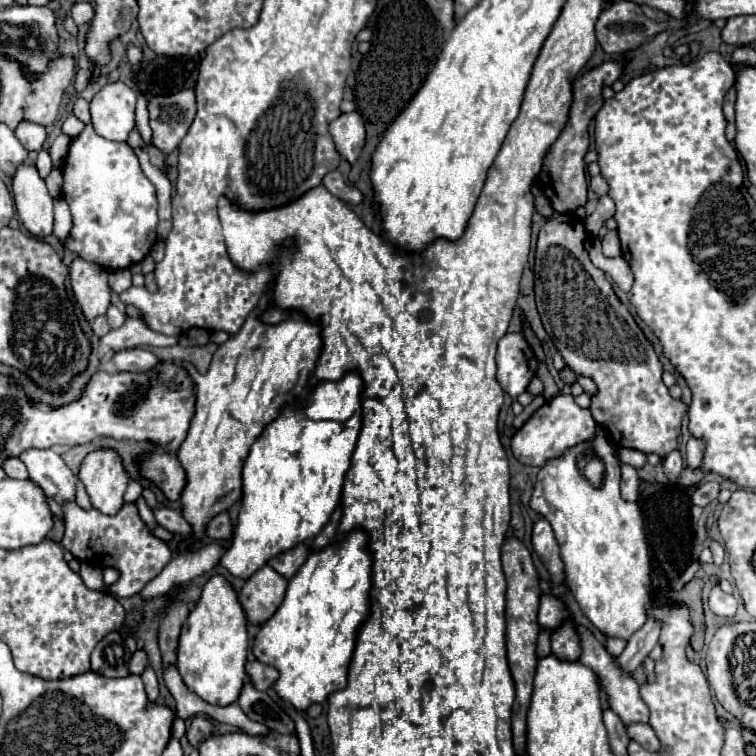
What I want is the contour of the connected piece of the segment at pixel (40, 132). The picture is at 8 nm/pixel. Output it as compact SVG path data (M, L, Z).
M19 122L19 126L15 128L15 136L19 138L19 142L27 148L27 150L41 150L43 142L45 142L45 128L35 124L35 122Z

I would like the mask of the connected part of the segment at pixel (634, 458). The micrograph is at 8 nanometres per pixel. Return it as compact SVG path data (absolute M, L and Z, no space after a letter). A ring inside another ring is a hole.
M619 448L617 450L617 458L619 458L619 462L635 466L635 468L643 468L645 462L647 462L647 456L643 452L631 450L631 448Z

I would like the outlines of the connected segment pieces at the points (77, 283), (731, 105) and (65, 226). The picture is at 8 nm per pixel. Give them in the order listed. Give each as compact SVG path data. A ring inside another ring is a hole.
M75 258L71 262L71 288L87 320L105 314L111 304L111 288L107 282L107 274L109 272L103 270L103 266L99 266L97 262L87 262L83 258Z
M735 86L725 94L725 104L723 104L723 112L727 122L735 122L735 98L737 98L737 90Z
M63 198L55 200L55 224L53 224L53 234L63 242L71 230L71 212L69 206Z

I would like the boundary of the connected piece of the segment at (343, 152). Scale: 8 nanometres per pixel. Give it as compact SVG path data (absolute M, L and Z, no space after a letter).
M357 112L341 114L329 124L329 134L343 160L355 164L365 144L365 124Z

